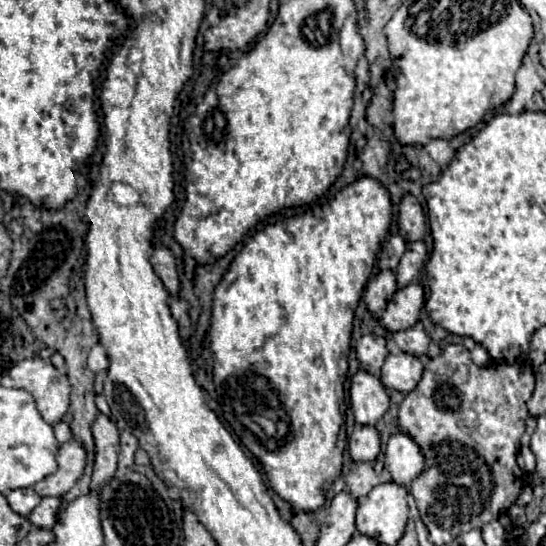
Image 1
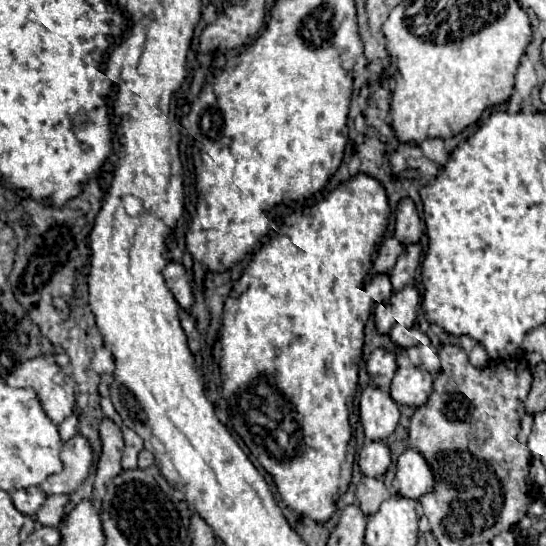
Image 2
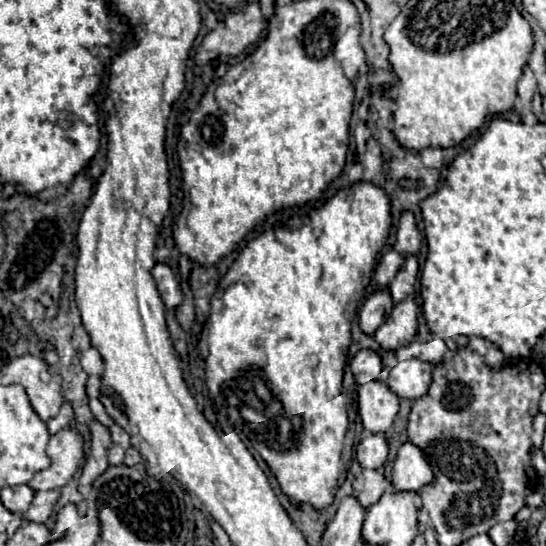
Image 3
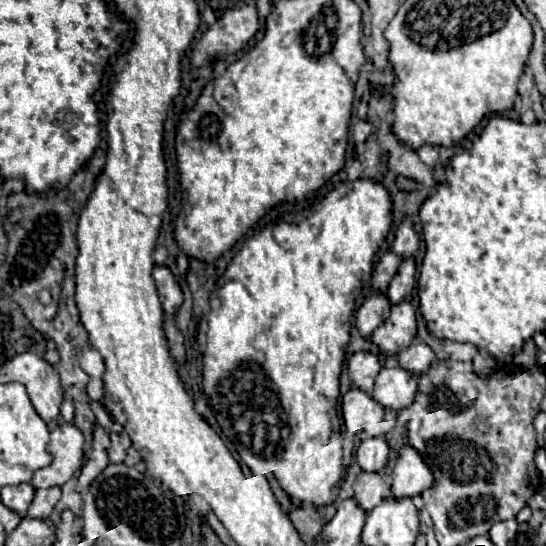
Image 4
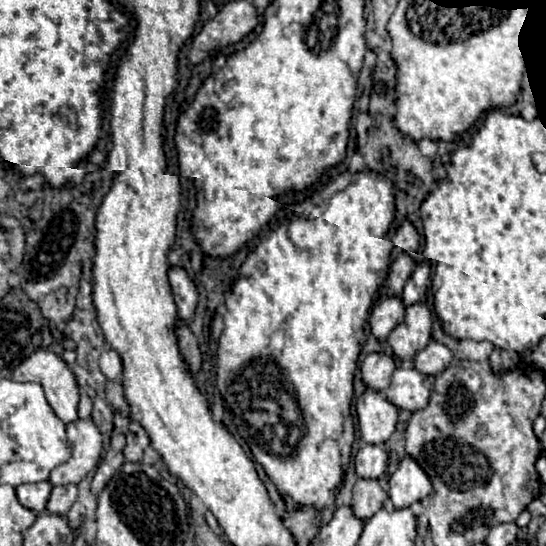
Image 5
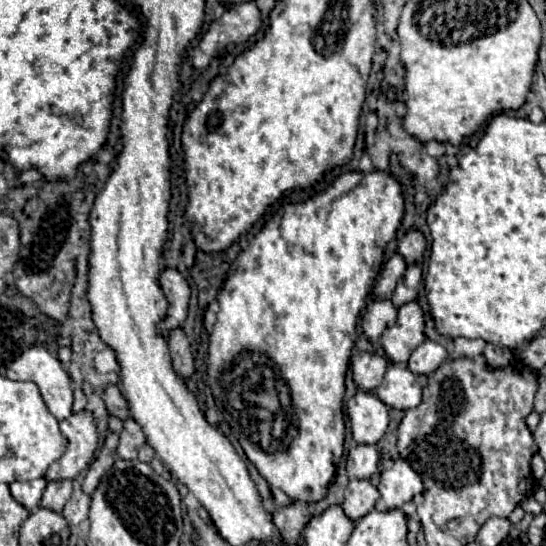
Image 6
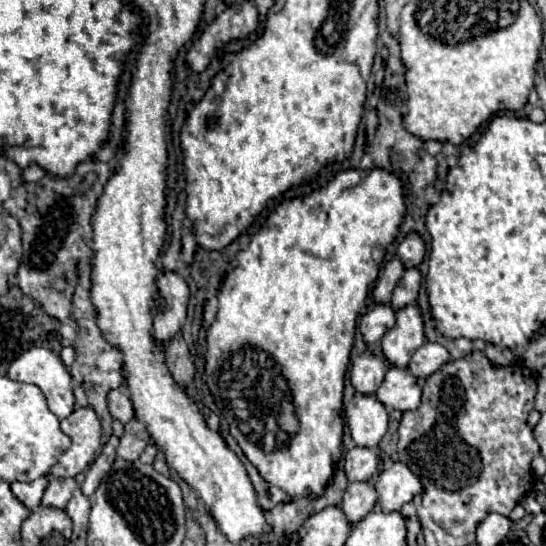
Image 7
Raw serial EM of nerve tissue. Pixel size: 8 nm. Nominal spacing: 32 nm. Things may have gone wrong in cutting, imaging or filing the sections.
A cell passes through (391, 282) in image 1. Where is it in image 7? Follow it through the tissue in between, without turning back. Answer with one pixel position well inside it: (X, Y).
(380, 318)

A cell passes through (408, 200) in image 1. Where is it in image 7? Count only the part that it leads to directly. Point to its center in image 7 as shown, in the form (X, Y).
(412, 251)

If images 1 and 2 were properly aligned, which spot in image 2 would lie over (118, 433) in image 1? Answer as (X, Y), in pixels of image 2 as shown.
(121, 433)

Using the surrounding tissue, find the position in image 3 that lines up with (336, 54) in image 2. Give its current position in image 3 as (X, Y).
(337, 64)

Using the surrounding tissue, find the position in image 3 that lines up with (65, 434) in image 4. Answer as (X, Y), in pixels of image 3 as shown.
(67, 435)

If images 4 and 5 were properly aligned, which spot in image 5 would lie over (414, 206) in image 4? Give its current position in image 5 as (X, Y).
(415, 201)

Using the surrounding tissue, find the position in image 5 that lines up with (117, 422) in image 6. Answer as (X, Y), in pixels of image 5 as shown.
(124, 424)

